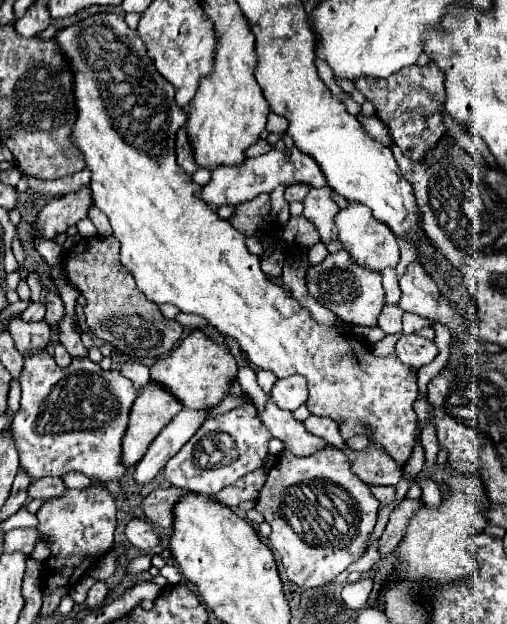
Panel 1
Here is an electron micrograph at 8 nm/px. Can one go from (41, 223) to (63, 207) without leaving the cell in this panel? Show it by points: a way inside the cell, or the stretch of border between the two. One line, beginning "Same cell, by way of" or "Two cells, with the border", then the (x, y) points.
Same cell, by way of (50, 212)

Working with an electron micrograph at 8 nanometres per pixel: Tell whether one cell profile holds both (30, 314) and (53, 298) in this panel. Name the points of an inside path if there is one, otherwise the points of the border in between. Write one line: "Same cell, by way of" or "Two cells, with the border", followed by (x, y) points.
Two cells, with the border (44, 303), (47, 308), (44, 319)

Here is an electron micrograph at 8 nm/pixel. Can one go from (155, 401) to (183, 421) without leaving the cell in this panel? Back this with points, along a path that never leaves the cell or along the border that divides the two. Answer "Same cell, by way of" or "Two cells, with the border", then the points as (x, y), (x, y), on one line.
Two cells, with the border (135, 467), (148, 451), (152, 440), (158, 436), (170, 423), (170, 420), (178, 412), (181, 412), (183, 408)

